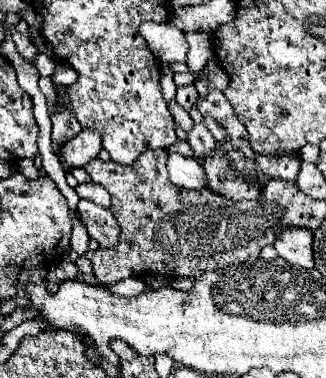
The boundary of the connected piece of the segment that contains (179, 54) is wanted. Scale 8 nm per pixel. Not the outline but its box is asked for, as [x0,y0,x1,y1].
[140,22,188,64]

